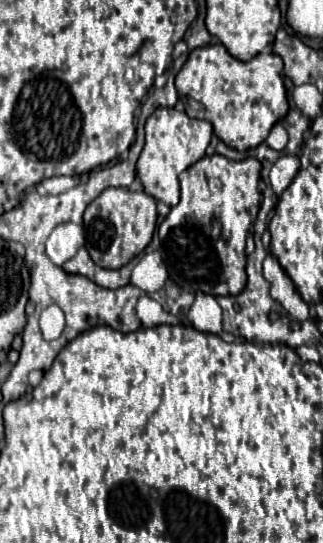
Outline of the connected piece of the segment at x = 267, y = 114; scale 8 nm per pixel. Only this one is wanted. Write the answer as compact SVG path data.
M207 45L207 47L193 49L189 59L185 61L183 69L177 73L175 87L177 87L181 99L191 97L203 105L203 119L207 119L213 125L215 135L225 145L229 145L237 151L247 151L247 149L253 149L259 143L263 143L265 137L269 135L271 127L277 121L281 121L289 111L287 89L283 83L283 61L275 53L259 53L251 61L243 63L243 61L237 61L235 57L231 57L223 45L213 45L213 47Z

